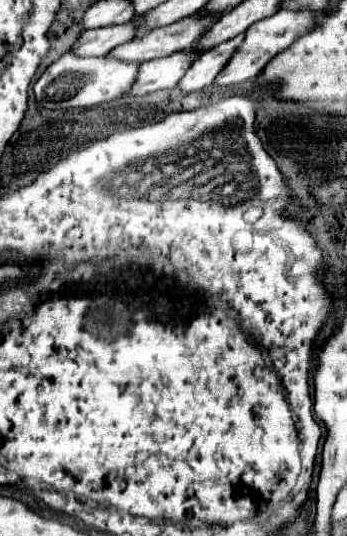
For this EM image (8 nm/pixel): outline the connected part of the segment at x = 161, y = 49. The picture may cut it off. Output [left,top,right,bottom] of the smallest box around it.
[107,20,213,62]

